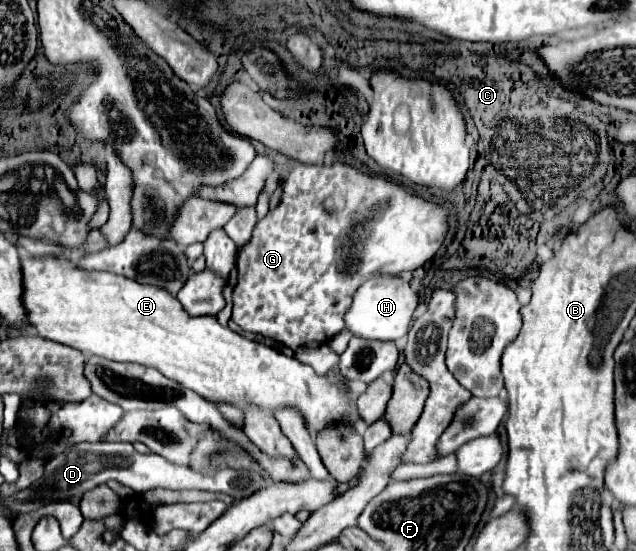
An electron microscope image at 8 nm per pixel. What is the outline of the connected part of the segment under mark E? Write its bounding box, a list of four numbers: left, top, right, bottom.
[21,258,363,438]

